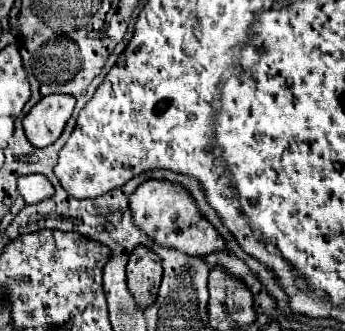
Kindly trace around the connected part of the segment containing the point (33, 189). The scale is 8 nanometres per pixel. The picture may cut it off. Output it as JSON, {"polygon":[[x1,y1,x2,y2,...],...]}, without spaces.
{"polygon":[[29,174,29,176,21,176,19,178,19,192,23,194,27,204,35,204,35,202,51,198,55,188,53,188,53,184,49,182,47,176]]}

